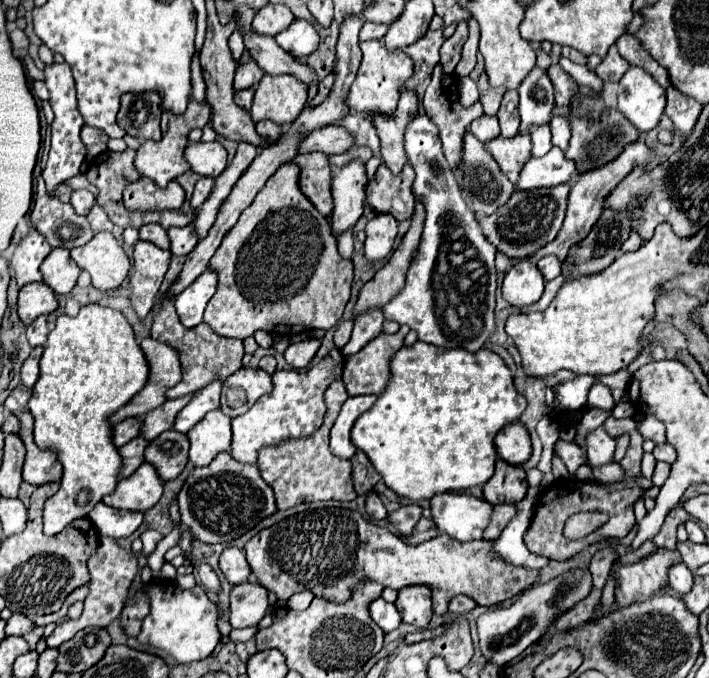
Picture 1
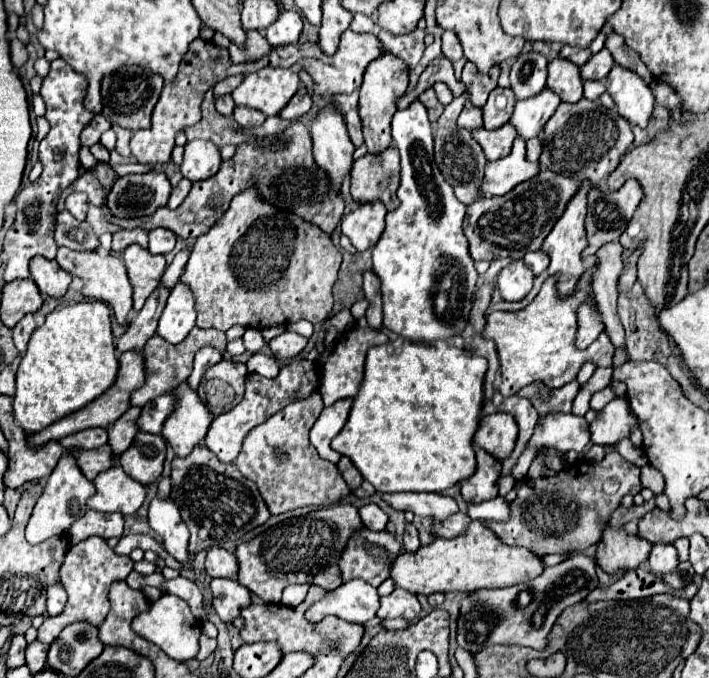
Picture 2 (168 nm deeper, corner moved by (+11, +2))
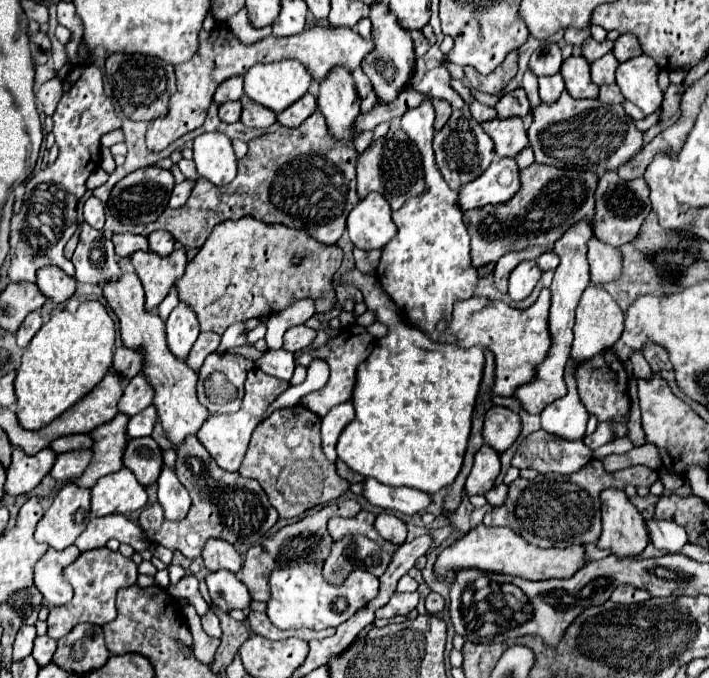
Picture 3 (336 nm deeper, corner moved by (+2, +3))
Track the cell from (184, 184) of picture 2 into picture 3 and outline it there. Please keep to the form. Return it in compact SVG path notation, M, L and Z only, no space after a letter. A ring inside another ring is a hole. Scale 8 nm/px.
M186 179L186 181L178 183L178 185L174 187L174 191L172 191L172 197L170 197L170 203L168 203L168 205L170 205L170 207L182 207L182 205L188 201L194 185L196 185L196 181L192 181L192 179Z

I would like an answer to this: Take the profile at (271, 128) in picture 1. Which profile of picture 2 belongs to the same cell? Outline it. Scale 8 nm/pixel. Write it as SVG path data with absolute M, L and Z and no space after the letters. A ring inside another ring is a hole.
M235 106L233 110L233 118L235 122L239 122L241 126L261 126L265 122L265 114L261 114L259 110L253 108L243 108L243 106Z

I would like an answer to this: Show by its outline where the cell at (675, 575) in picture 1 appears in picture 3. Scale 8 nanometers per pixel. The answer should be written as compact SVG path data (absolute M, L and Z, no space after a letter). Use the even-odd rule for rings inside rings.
M646 521L648 525L648 531L650 531L650 541L656 549L662 549L664 553L668 555L674 555L678 553L686 543L688 543L688 537L686 537L686 531L676 525L674 521Z

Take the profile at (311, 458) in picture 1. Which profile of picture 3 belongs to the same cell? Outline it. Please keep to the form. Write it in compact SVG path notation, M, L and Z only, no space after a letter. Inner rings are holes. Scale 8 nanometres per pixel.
M302 405L278 409L258 425L238 473L256 479L272 507L276 507L278 515L284 519L298 517L310 507L330 503L350 489L350 483L338 477L336 465L326 461L320 449L320 417Z

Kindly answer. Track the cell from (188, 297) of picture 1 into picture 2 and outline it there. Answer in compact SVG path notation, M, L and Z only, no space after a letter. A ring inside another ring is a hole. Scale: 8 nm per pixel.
M177 284L169 298L167 306L163 310L163 316L159 320L157 334L165 338L169 344L179 344L185 340L185 336L195 328L195 308L193 308L193 292L185 284Z

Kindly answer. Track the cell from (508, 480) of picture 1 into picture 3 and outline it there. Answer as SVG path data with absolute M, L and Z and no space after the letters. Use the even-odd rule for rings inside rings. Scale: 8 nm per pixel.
M482 445L474 457L474 467L466 479L468 495L486 495L500 475L500 457L488 445Z

